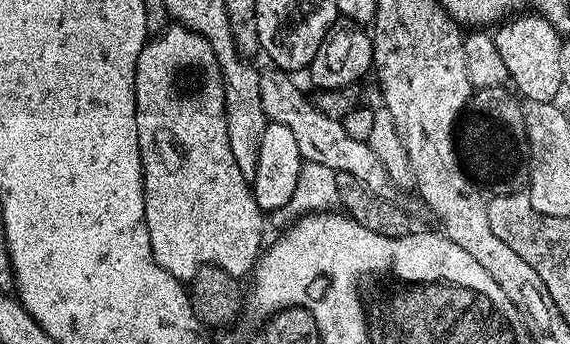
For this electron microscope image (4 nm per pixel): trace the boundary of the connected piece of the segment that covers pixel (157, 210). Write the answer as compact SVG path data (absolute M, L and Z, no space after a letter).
M180 24L170 25L160 34L150 37L145 43L143 52L139 52L139 60L135 68L135 100L137 101L137 131L139 132L141 171L145 185L145 223L147 224L147 232L151 236L151 248L155 260L167 272L171 272L171 276L179 279L182 284L193 279L205 265L225 269L231 277L236 279L240 279L241 274L248 275L256 266L258 257L263 250L261 237L265 234L266 215L255 200L250 179L245 178L243 172L239 172L239 164L235 164L235 156L231 156L231 144L227 140L223 72L219 68L219 60L211 48L211 44L207 44L207 40L203 36L199 36L195 31L188 30L186 26Z

